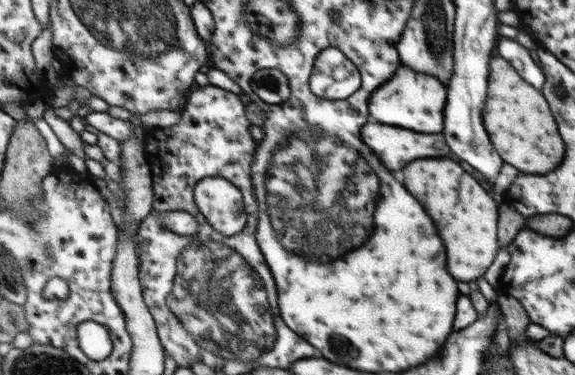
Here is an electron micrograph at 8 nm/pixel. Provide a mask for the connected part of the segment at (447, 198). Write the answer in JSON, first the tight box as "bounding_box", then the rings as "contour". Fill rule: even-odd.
{"bounding_box":[403,158,497,282],"contour":[[[423,158],[403,168],[405,188],[425,206],[447,248],[447,270],[453,278],[469,282],[485,276],[497,252],[497,206],[493,198],[457,162]]]}

